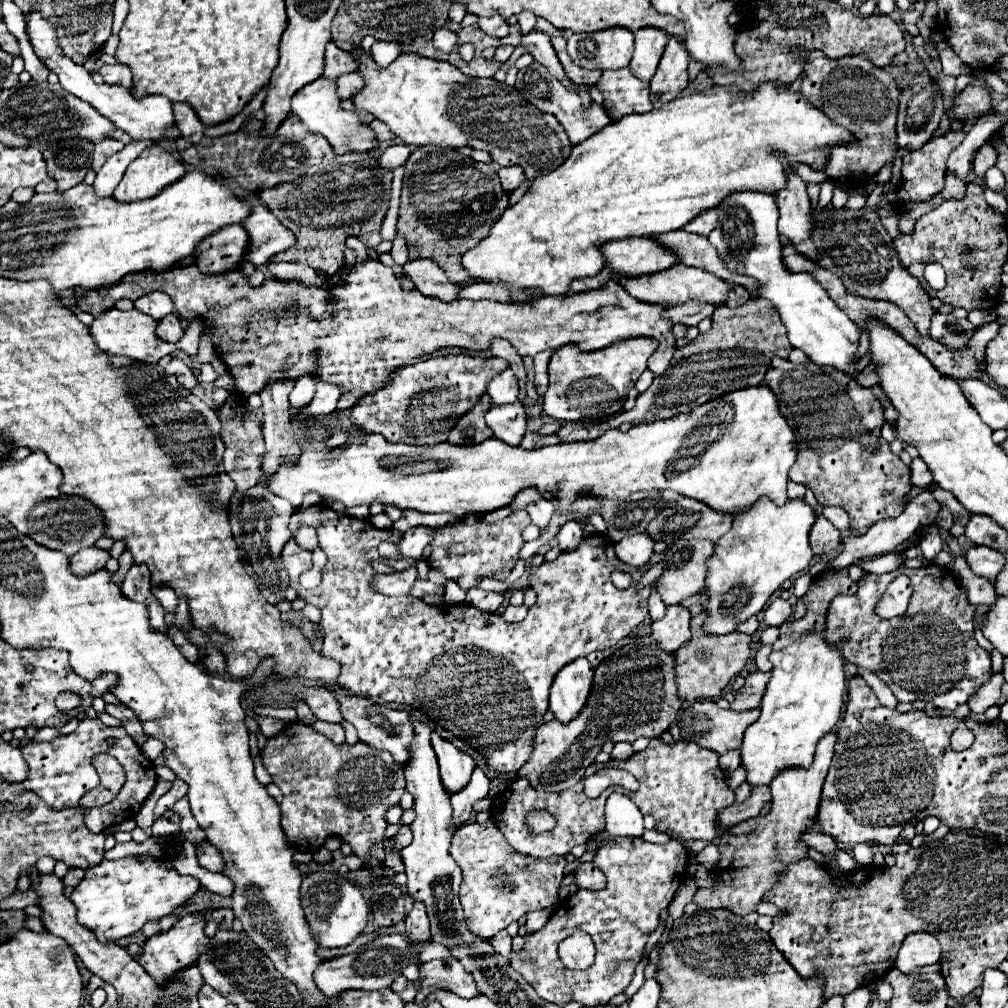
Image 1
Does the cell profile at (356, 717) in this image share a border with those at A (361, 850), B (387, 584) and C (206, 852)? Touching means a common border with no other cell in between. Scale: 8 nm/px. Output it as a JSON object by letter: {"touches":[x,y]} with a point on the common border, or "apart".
{"A":{"touches":[394,759]},"B":"apart","C":"apart"}

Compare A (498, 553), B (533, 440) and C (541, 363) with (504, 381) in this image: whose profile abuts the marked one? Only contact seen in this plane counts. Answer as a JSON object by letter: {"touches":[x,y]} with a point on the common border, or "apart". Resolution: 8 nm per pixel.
{"A":"apart","B":"apart","C":"apart"}

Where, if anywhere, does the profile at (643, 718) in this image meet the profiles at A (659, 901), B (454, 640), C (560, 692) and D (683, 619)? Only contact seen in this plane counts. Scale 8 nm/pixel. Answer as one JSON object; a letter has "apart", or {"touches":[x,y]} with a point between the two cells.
{"A":"apart","B":{"touches":[532,748]},"C":{"touches":[585,703]},"D":{"touches":[658,645]}}

